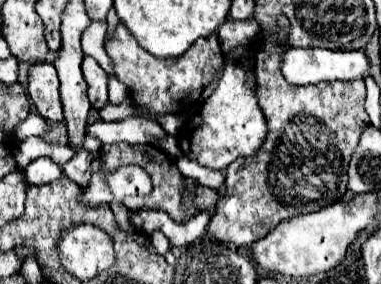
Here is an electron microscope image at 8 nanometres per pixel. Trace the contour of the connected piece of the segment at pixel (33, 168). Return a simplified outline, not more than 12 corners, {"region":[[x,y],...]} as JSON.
{"region":[[47,157],[31,161],[25,181],[37,187],[61,177],[61,169]]}

